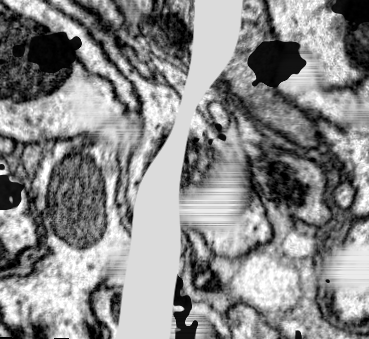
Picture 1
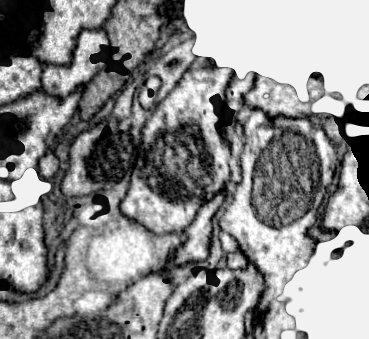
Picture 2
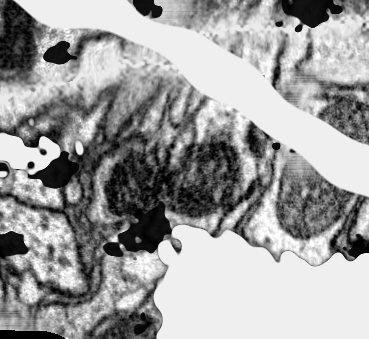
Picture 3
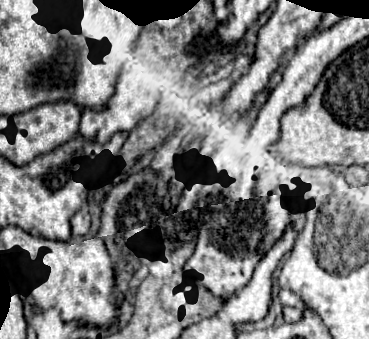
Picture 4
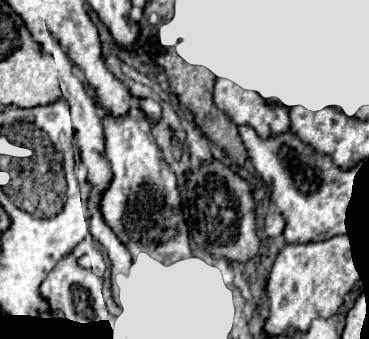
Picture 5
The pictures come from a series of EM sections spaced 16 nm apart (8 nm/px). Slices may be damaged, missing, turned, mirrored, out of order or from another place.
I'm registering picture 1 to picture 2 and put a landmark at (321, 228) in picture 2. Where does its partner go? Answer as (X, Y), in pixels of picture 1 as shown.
(40, 248)

